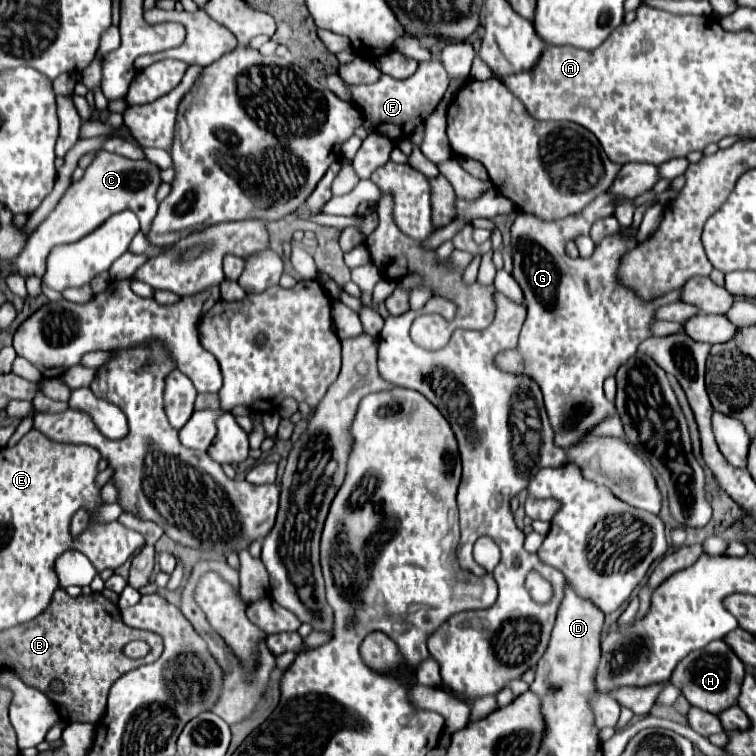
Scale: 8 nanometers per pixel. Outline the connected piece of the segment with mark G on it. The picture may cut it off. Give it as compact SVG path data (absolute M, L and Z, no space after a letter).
M611 192L599 194L583 212L563 218L559 222L547 222L533 214L519 212L511 226L511 248L513 248L513 278L521 286L525 302L527 302L527 320L523 324L519 346L515 350L501 352L497 356L497 364L507 372L527 372L541 386L545 408L549 414L549 422L555 432L555 446L563 446L565 450L587 436L597 424L605 418L617 414L615 404L609 402L603 394L603 380L613 376L621 364L625 364L639 348L639 344L651 336L651 326L655 324L655 310L681 300L681 290L671 290L653 300L643 300L635 288L623 284L619 280L619 264L623 256L635 248L637 240L633 236L625 236L615 232L603 242L595 246L593 256L571 260L565 254L565 244L573 240L577 234L589 234L591 224L601 216L615 214L617 196Z

